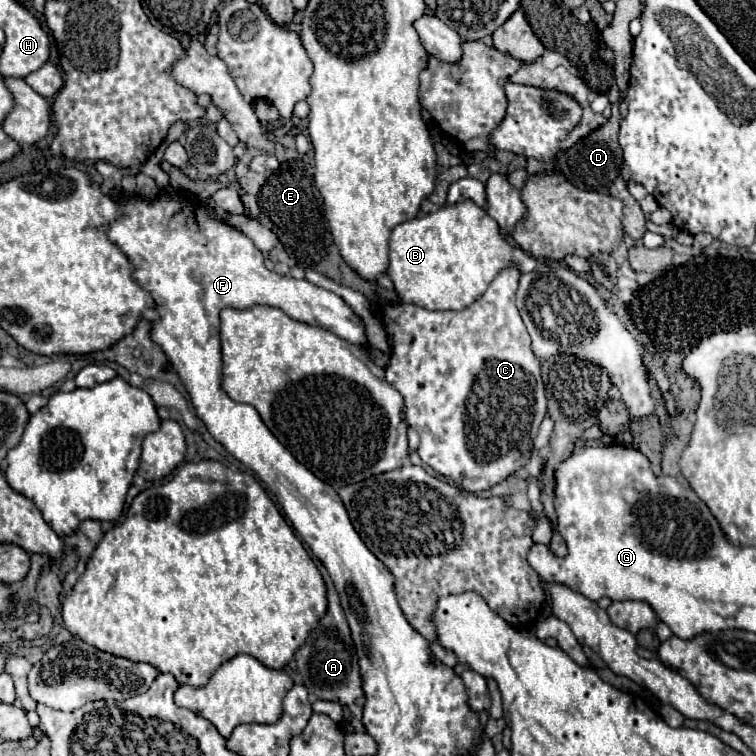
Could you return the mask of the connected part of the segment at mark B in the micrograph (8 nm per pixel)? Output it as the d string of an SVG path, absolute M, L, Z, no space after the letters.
M473 200L443 206L433 214L417 216L409 222L395 226L389 240L389 276L395 284L399 298L407 304L417 304L427 310L463 310L483 296L487 286L503 268L519 268L531 272L537 258L529 256L521 248L513 248L499 230L499 224L487 214L485 208L473 204Z

